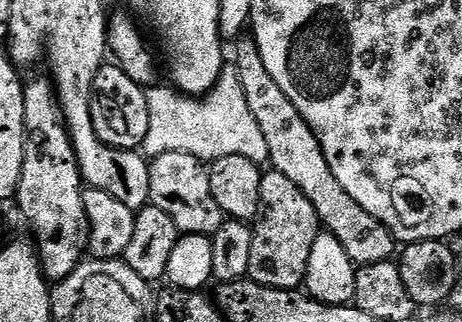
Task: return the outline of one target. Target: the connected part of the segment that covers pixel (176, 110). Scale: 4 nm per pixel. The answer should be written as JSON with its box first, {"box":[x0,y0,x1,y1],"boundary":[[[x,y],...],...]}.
{"box":[141,66,269,165],"boundary":[[[223,66],[217,85],[205,97],[184,95],[177,89],[158,90],[146,91],[148,137],[144,137],[141,150],[147,156],[188,153],[207,165],[220,157],[248,157],[253,163],[269,164],[268,140],[244,97],[244,85],[240,85],[237,66]]]}

